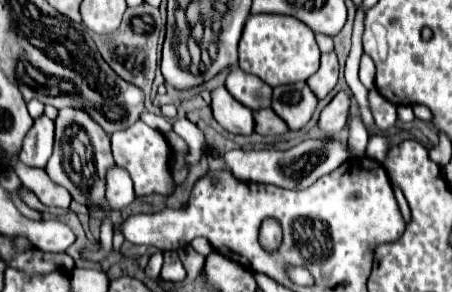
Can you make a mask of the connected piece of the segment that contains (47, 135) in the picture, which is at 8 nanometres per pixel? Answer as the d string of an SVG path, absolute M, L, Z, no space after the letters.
M42 114L40 118L34 120L32 130L24 138L22 152L18 154L18 158L26 166L46 168L46 162L52 154L52 144L54 144L54 122L46 114Z

